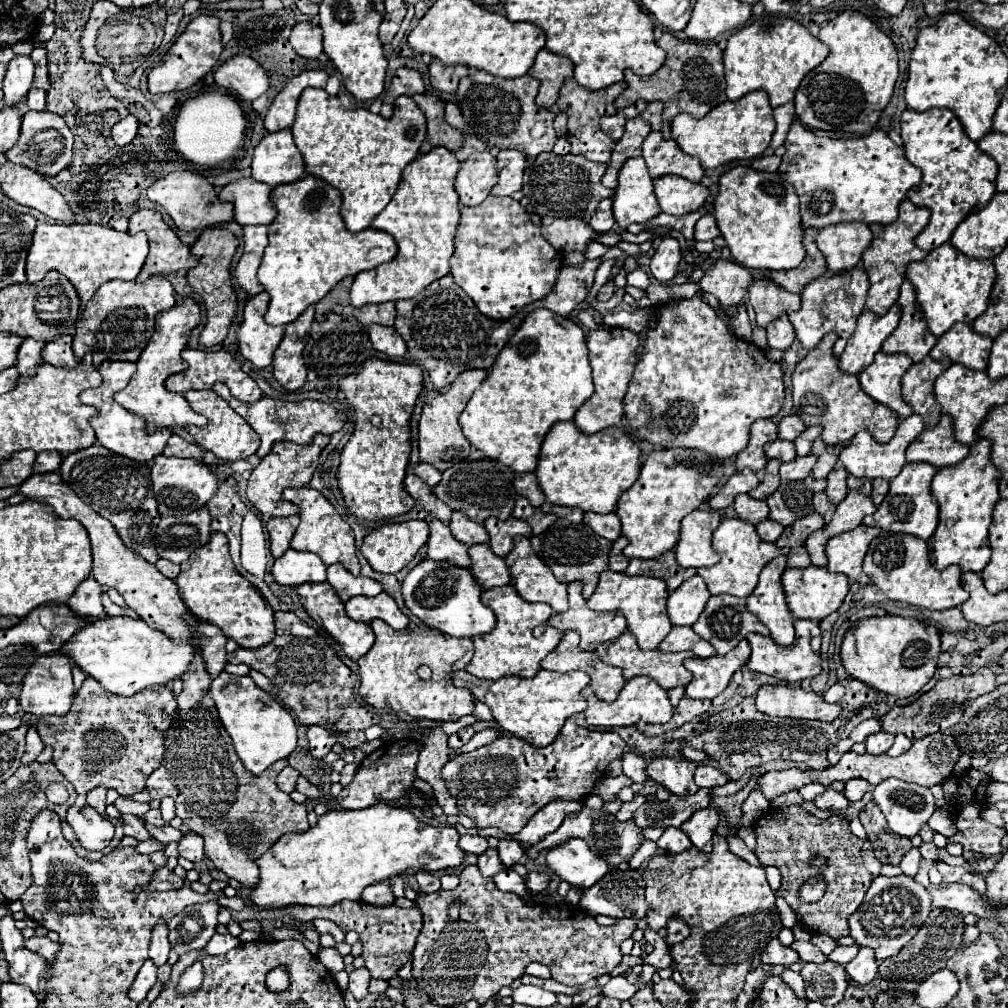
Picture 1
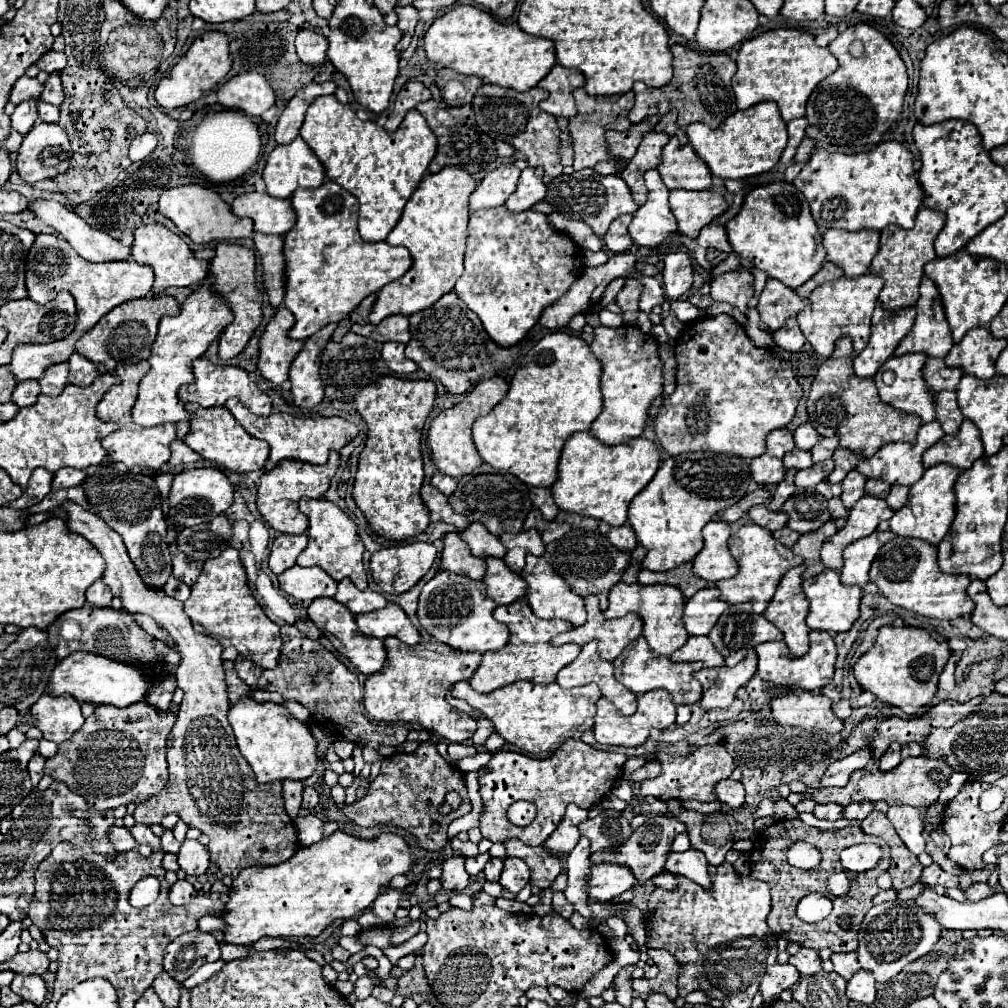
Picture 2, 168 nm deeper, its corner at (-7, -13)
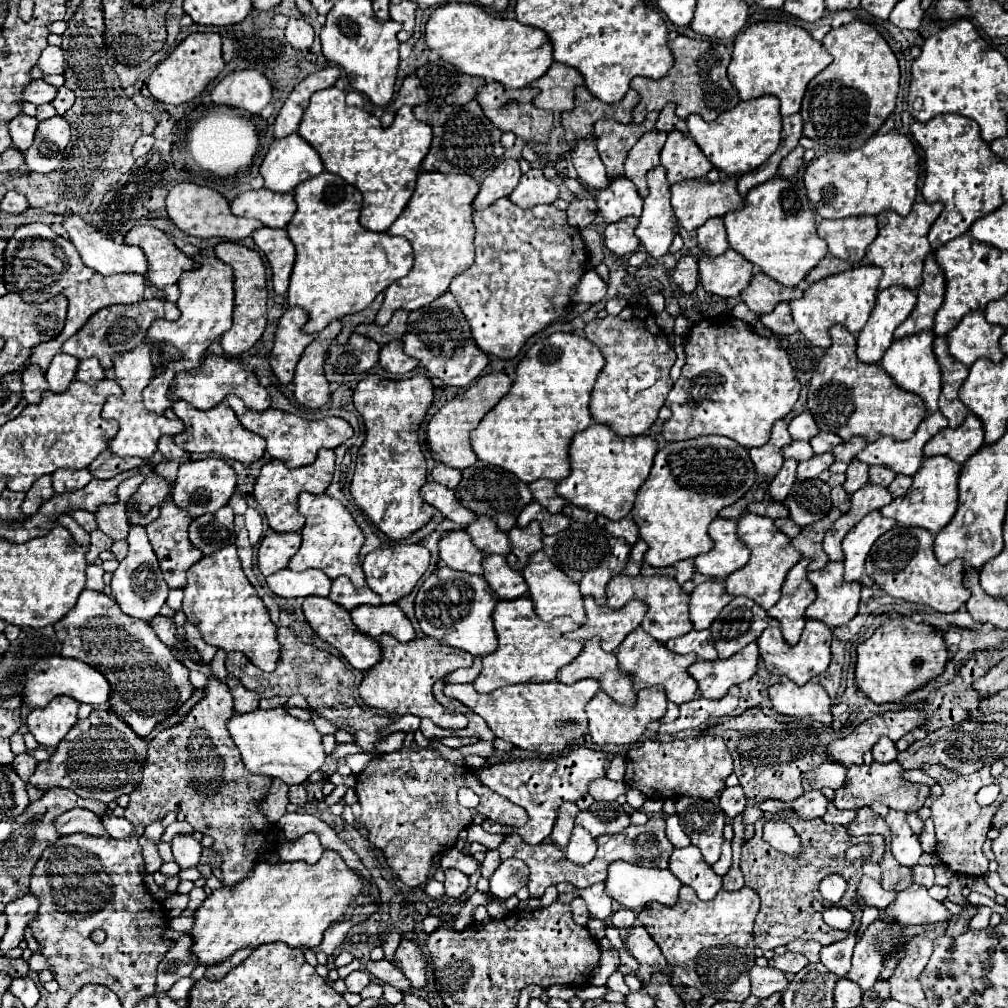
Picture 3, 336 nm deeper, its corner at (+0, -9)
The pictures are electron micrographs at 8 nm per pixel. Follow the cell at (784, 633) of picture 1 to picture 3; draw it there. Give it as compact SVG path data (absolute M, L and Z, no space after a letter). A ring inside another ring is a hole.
M803 557L787 575L781 589L781 599L767 613L781 623L783 637L789 645L795 645L805 625L805 609L815 601L817 593L813 583L807 579L807 565L811 559Z

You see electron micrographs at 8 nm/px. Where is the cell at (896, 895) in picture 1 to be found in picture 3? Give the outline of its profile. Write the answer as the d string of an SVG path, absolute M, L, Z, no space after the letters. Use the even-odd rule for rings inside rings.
M879 919L873 921L855 945L853 967L845 977L857 983L863 991L871 989L883 969L885 951L891 951L893 947L897 949L903 941L901 925L887 925Z

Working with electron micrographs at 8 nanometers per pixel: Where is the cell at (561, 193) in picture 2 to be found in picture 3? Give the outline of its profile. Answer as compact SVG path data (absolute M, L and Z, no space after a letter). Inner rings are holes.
M611 179L611 187L607 191L595 191L599 215L607 223L621 221L629 215L641 217L643 211L643 199L637 193L637 187L623 179Z

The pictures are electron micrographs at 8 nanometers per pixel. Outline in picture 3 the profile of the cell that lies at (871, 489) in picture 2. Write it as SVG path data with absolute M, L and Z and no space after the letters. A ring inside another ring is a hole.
M871 467L869 469L869 481L871 483L877 483L877 485L883 485L887 487L891 483L891 479L895 479L895 471L887 469L887 467Z

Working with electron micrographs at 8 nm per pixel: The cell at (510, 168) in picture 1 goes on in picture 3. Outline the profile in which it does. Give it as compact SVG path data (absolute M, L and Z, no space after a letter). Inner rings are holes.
M537 167L525 173L515 191L509 195L509 199L521 209L531 209L539 203L553 203L557 197L559 197L557 185L551 179L547 179L543 171Z

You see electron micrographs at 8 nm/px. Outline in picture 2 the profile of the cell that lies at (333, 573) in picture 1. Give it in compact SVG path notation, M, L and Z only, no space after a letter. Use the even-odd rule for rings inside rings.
M342 579L338 583L338 593L336 593L334 599L344 603L354 615L384 609L388 605L388 601L382 597L382 593L376 593L376 591L370 591L370 589L358 591L356 585L350 579Z

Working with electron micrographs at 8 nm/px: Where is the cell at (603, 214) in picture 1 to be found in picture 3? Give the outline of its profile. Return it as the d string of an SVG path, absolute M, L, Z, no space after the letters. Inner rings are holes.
M629 217L629 219L621 219L617 223L609 223L603 231L605 247L619 257L635 253L639 249L639 239L635 235L637 225L639 225L637 217Z

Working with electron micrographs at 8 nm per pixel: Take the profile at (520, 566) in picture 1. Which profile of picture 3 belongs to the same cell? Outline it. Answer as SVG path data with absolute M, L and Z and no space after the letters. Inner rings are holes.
M537 551L531 561L527 563L527 567L523 569L523 577L529 585L529 595L533 599L535 611L539 615L539 619L543 621L553 621L555 617L571 617L575 623L583 625L585 619L585 609L583 609L583 595L579 593L579 585L573 583L563 571L559 571L543 551Z

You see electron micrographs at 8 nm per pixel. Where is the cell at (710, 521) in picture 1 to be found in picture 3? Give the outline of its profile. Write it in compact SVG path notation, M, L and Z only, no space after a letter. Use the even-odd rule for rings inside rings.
M715 519L709 527L709 535L715 541L715 547L711 553L695 557L695 569L699 573L723 579L749 561L751 551L737 537L737 521Z

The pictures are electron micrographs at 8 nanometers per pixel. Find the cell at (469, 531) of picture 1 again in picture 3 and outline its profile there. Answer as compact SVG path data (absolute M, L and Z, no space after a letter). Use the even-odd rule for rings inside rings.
M477 517L475 523L467 527L467 533L473 537L473 543L477 545L479 551L485 555L497 553L497 555L507 555L511 551L511 541L505 531L501 531L493 519L489 517Z

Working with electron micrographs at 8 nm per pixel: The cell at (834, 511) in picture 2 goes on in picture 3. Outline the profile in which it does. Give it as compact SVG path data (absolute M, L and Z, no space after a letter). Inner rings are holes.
M833 487L833 491L831 491L831 501L833 501L833 507L839 507L841 513L847 513L849 503L851 503L851 497L845 493L843 487Z

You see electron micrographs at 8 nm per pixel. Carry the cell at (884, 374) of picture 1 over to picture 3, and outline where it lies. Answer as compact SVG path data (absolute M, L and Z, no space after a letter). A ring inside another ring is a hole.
M919 331L915 335L907 335L899 341L893 341L893 345L885 351L881 359L881 367L891 375L891 379L905 391L911 391L915 395L921 395L927 403L927 409L933 413L937 411L937 401L941 393L941 369L933 353L933 331Z

